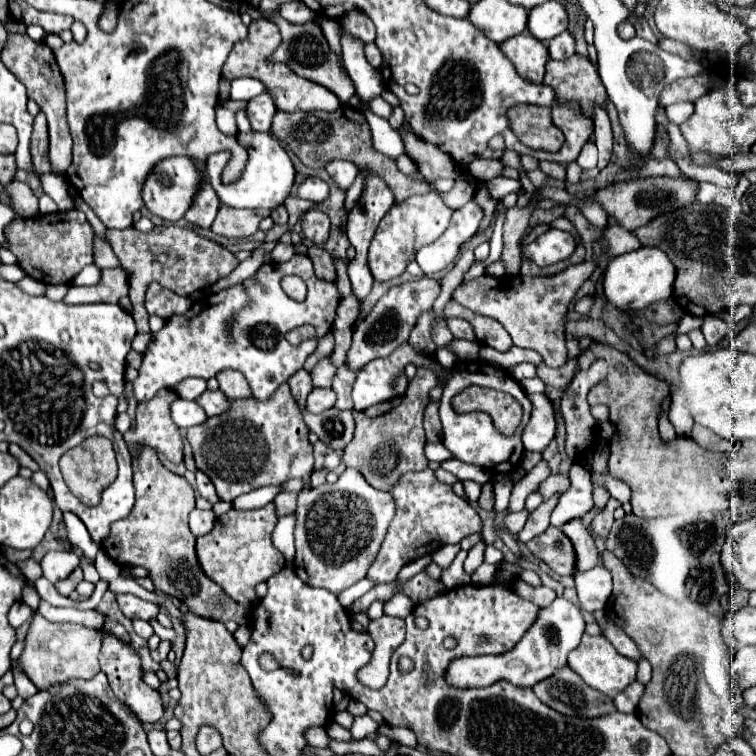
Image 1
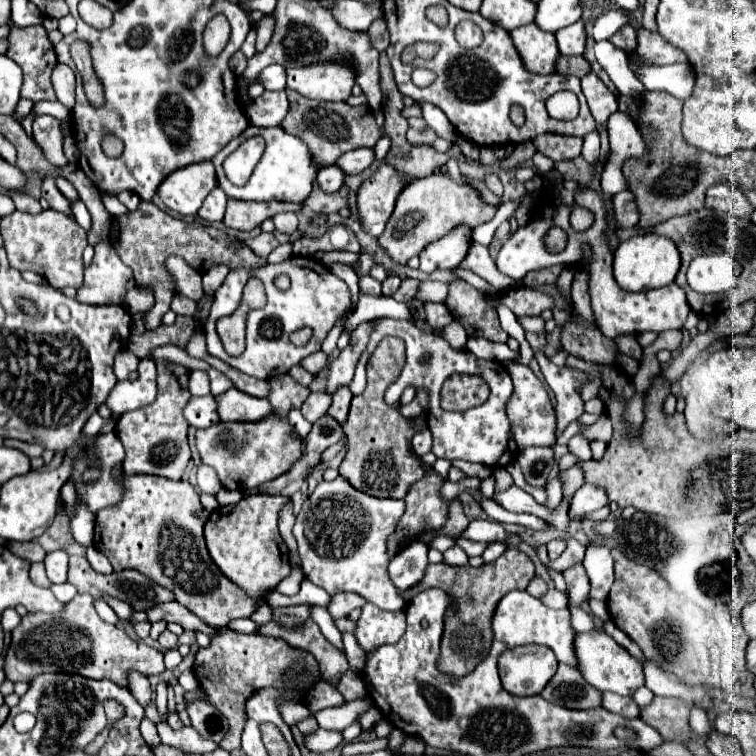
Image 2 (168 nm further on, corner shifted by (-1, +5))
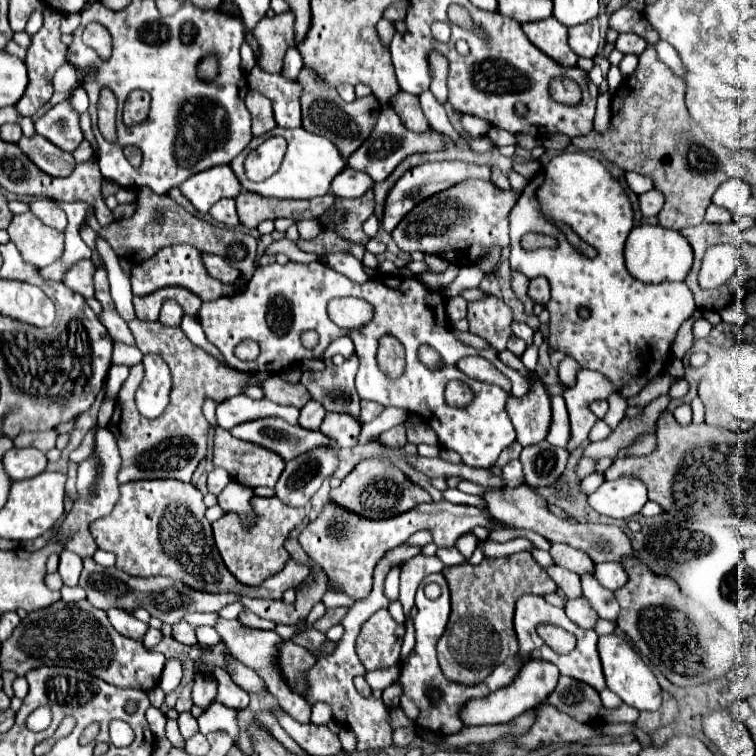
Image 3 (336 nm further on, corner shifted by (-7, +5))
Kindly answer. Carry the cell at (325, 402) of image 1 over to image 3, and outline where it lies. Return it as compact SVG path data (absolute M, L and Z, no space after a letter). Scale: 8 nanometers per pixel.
M308 401L306 407L300 411L300 427L318 429L322 419L324 419L324 415L326 415L326 411L324 411L324 407L320 403Z

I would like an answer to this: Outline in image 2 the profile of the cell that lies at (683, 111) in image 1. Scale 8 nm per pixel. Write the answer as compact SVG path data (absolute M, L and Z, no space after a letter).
M688 63L640 69L640 73L636 73L636 77L644 85L650 83L652 91L668 91L682 101L686 101L694 89L694 71Z

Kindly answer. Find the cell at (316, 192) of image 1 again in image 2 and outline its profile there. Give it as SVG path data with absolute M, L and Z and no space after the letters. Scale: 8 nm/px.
M336 165L320 167L316 183L324 193L336 193L344 185L344 173Z

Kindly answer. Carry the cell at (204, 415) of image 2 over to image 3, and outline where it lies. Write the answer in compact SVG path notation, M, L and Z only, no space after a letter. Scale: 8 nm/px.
M236 395L232 399L226 399L224 403L220 403L216 407L216 417L218 417L218 425L222 429L232 429L240 423L246 421L254 421L260 417L282 417L284 421L298 425L298 415L300 409L296 407L284 407L284 405L276 405L268 399L250 399L248 395Z

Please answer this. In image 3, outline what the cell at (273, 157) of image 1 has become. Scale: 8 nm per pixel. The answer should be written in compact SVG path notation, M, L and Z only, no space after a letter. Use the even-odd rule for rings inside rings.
M276 127L274 131L266 133L266 135L260 135L256 139L250 141L250 145L246 147L248 153L240 153L232 163L230 167L234 169L234 173L238 175L242 187L246 191L254 191L254 193L260 193L264 197L278 197L278 199L312 199L312 197L318 197L318 195L324 195L330 191L330 183L334 179L334 175L338 175L348 163L346 159L340 155L340 151L336 149L336 145L330 141L330 139L324 139L322 135L316 135L316 133L308 133L304 131L302 127L298 129L280 129ZM270 135L280 135L288 141L288 151L286 151L286 157L282 161L282 167L276 175L272 175L270 179L262 181L262 183L254 183L246 177L244 173L244 159L246 155L256 149L264 139L268 139Z

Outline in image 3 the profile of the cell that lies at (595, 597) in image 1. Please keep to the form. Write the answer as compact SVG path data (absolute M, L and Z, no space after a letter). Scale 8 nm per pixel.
M598 563L596 565L596 579L610 591L618 591L626 585L628 573L620 563Z

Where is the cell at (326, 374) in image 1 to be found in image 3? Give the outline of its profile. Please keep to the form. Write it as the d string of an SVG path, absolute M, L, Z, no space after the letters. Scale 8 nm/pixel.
M220 427L214 435L214 465L250 487L274 487L284 471L284 461L276 453L240 441Z

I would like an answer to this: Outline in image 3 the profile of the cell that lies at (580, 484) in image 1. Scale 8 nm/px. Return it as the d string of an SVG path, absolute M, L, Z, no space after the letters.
M620 477L616 481L604 481L592 495L590 505L608 517L628 519L642 511L648 501L646 487L640 479Z

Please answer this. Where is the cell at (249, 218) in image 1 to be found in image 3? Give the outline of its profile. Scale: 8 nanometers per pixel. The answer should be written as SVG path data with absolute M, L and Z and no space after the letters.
M242 191L236 197L236 209L240 223L248 229L254 229L264 219L278 219L278 217L288 217L292 221L302 221L304 217L320 219L334 205L334 199L336 197L332 193L308 201L296 201L296 199L268 199L250 191Z

